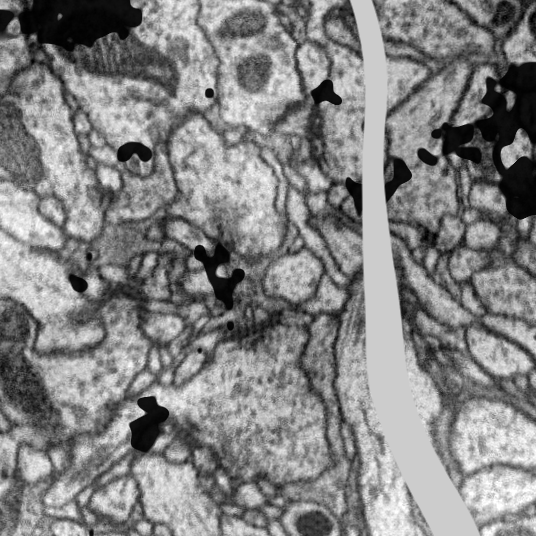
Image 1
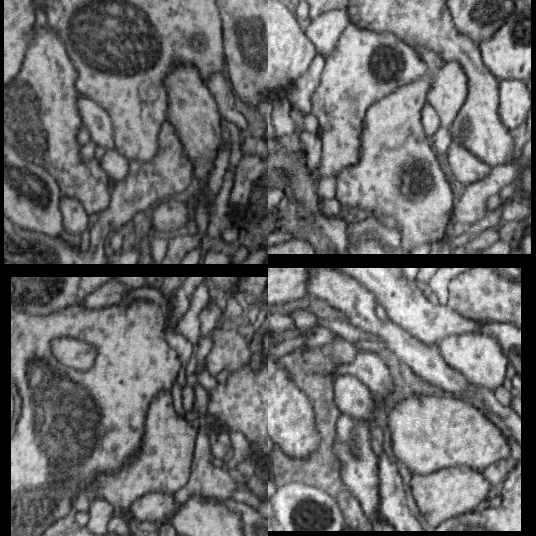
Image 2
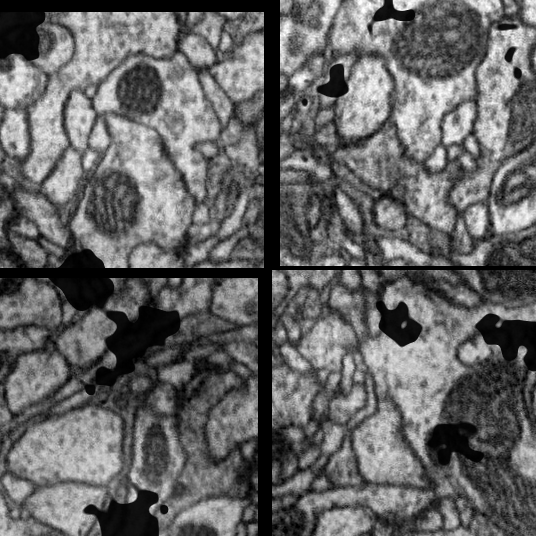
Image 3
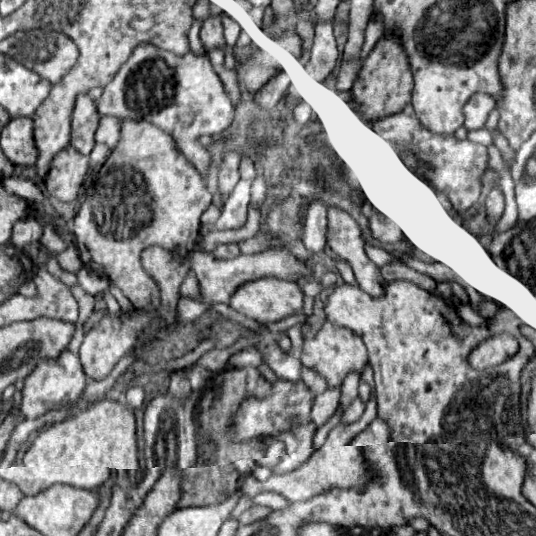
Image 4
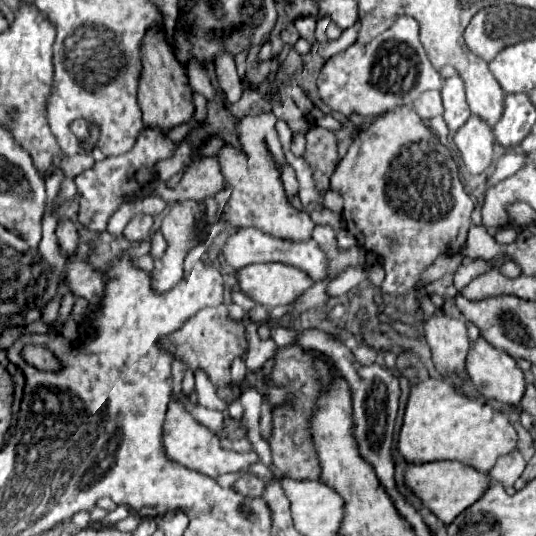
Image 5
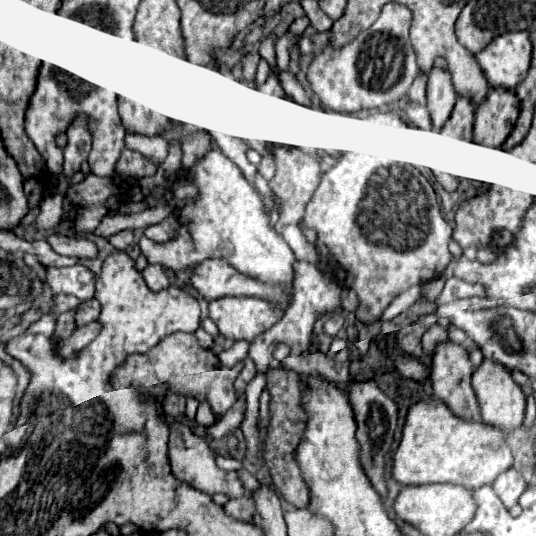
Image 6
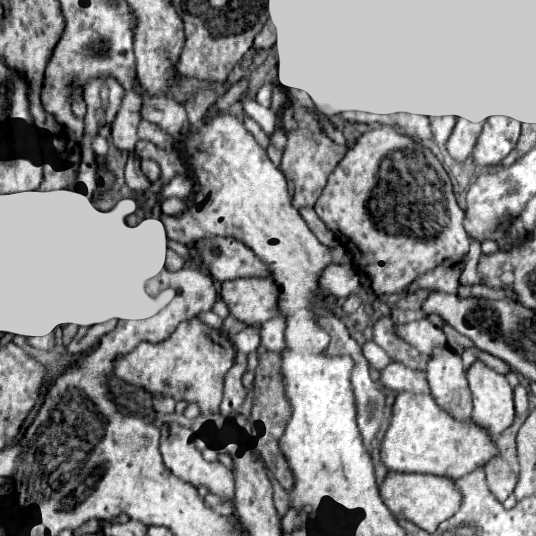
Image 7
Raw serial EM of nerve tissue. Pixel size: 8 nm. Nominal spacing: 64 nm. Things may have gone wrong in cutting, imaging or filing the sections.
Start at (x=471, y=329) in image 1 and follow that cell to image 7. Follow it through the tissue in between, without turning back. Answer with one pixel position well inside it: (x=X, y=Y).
(x=494, y=397)

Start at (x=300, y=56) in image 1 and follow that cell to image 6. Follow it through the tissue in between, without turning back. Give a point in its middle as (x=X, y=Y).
(x=334, y=4)

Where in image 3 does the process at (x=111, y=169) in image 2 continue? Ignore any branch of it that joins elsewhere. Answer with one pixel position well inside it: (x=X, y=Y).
(x=433, y=163)

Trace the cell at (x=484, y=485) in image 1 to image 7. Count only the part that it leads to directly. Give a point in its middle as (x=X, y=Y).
(x=427, y=500)

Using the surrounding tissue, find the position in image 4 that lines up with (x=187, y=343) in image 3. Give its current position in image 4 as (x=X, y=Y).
(x=203, y=341)

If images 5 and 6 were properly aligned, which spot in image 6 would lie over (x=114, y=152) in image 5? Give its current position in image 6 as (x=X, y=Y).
(x=100, y=170)

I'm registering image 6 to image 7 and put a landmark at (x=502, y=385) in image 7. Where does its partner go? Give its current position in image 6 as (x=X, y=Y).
(x=511, y=391)

